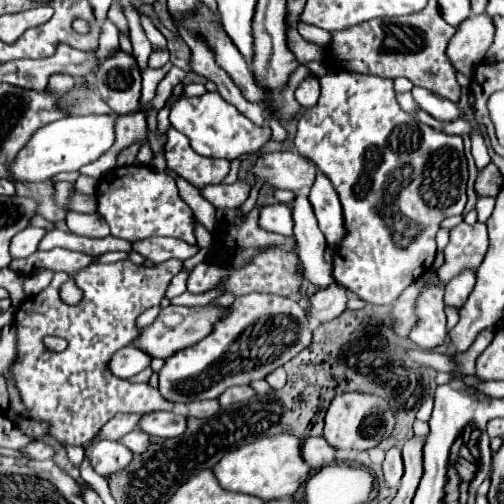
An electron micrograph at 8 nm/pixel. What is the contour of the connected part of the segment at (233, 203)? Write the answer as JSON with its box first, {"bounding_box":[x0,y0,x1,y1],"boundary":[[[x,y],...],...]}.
{"bounding_box":[201,181,249,207],"boundary":[[[243,181],[233,185],[207,185],[201,187],[201,195],[213,203],[213,207],[239,207],[249,197],[249,185]]]}

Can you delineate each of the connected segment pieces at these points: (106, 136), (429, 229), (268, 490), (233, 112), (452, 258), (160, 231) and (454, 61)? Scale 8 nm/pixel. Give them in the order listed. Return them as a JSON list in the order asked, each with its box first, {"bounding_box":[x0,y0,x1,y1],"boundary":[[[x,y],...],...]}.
[{"bounding_box":[11,113,119,183],"boundary":[[[109,113],[109,115],[69,115],[65,119],[59,119],[59,121],[53,121],[45,127],[41,127],[33,135],[33,139],[29,139],[29,143],[21,149],[17,159],[13,161],[13,167],[11,167],[13,179],[17,183],[41,183],[41,181],[47,181],[61,171],[79,171],[83,165],[97,161],[115,143],[115,121],[117,121],[117,117],[119,115],[115,115],[115,113]]]},{"bounding_box":[295,69,467,305],"boundary":[[[335,69],[321,77],[321,97],[317,105],[301,113],[295,145],[301,157],[313,161],[331,179],[343,205],[347,235],[333,253],[335,283],[363,301],[393,305],[397,297],[433,265],[439,223],[445,217],[463,213],[467,203],[467,159],[463,153],[463,139],[437,131],[405,113],[395,99],[393,79]]]},{"bounding_box":[215,433,311,501],"boundary":[[[279,433],[273,437],[257,439],[245,447],[229,451],[215,467],[215,475],[219,483],[227,491],[241,491],[249,495],[257,495],[263,501],[293,497],[293,493],[309,479],[311,467],[305,463],[301,455],[303,439],[295,437],[293,433]]]},{"bounding_box":[169,91,271,159],"boundary":[[[217,91],[215,93],[203,93],[199,97],[191,99],[179,99],[171,107],[169,115],[171,125],[189,137],[191,147],[205,155],[205,157],[223,157],[223,159],[235,159],[237,155],[255,153],[263,147],[263,143],[271,137],[269,127],[255,127],[245,115],[241,115],[231,103],[227,103]]]},{"bounding_box":[439,223,487,284],"boundary":[[[459,223],[449,229],[449,245],[445,247],[445,263],[439,267],[439,279],[447,284],[467,269],[477,269],[487,253],[487,227],[483,223]]]},{"bounding_box":[97,165,195,243],"boundary":[[[129,165],[109,171],[109,175],[97,185],[97,211],[107,221],[113,237],[121,237],[131,243],[155,235],[183,241],[195,239],[193,211],[181,201],[175,179],[151,167]]]},{"bounding_box":[447,15,493,75],"boundary":[[[471,15],[459,27],[447,47],[447,57],[457,73],[473,75],[493,43],[493,21],[487,15]]]}]

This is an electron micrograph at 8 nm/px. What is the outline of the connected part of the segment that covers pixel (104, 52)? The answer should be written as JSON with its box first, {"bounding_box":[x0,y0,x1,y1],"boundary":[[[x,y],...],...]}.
{"bounding_box":[97,19,119,59],"boundary":[[[107,19],[105,23],[103,23],[103,39],[101,39],[101,45],[99,45],[99,49],[97,49],[97,59],[105,59],[105,57],[109,57],[113,51],[117,51],[119,49],[119,31],[117,31],[117,27]]]}

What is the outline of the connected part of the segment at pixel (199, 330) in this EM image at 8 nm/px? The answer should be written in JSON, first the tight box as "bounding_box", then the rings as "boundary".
{"bounding_box":[133,305,227,359],"boundary":[[[205,305],[205,307],[167,307],[161,311],[157,321],[149,327],[145,327],[139,335],[137,341],[133,341],[135,347],[141,347],[141,351],[149,353],[151,357],[161,357],[167,359],[179,349],[185,349],[189,345],[195,345],[199,339],[207,337],[213,331],[213,325],[225,317],[227,307],[217,307],[217,305]]]}

